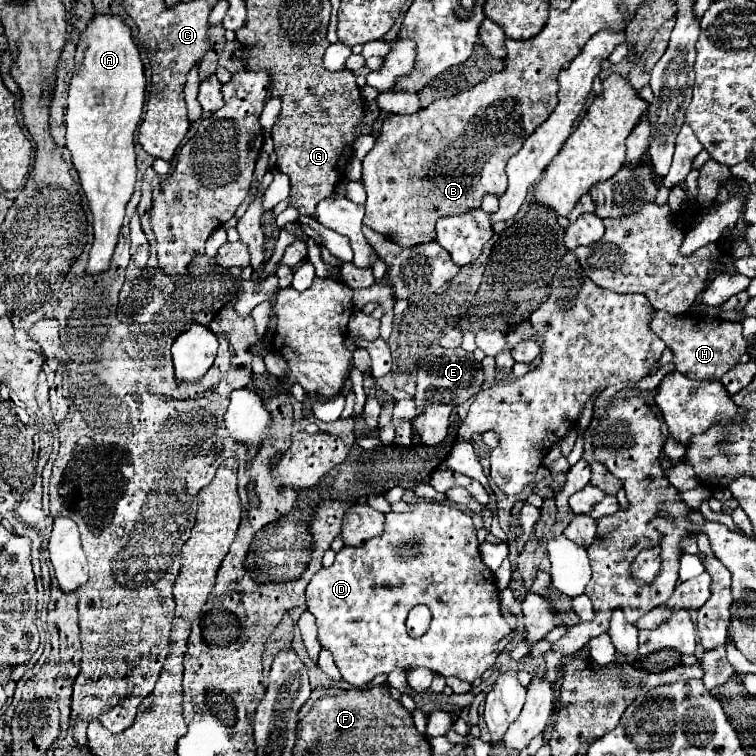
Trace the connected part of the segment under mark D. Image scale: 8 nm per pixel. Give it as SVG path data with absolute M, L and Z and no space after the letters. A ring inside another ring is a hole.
M422 500L422 502L414 502L410 504L410 510L406 512L388 512L386 514L386 522L384 522L384 532L380 536L374 536L370 540L364 540L364 544L360 546L344 546L338 554L336 560L330 568L322 568L320 572L316 572L316 576L310 580L308 588L306 588L306 606L308 612L312 612L316 616L316 628L318 628L318 642L322 648L330 650L334 656L334 662L338 666L338 670L342 672L342 680L346 680L348 684L352 684L354 688L362 688L364 684L368 684L374 676L378 674L390 674L394 668L402 668L402 670L412 670L412 668L428 668L434 674L440 674L444 678L448 676L456 676L464 682L474 682L476 678L480 678L490 666L494 666L496 658L498 658L498 648L496 644L506 638L512 628L506 622L506 618L500 614L500 596L498 596L498 588L496 588L496 580L494 574L486 568L486 564L480 558L480 550L478 550L478 538L476 538L476 528L472 524L472 516L452 508L448 504L440 504L440 502L430 502L430 500ZM416 604L426 604L432 612L432 620L430 620L430 628L422 638L412 638L406 632L406 616L412 610L412 606Z

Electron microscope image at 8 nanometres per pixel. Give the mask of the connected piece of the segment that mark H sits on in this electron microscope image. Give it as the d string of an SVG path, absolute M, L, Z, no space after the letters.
M658 310L650 320L650 328L666 342L666 348L672 350L674 372L690 380L720 380L746 352L740 324L686 324L686 318Z

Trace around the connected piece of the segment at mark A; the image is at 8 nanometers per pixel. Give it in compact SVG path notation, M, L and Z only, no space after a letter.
M96 12L82 32L76 46L76 68L68 92L68 112L66 112L66 146L72 154L72 162L80 174L82 188L86 192L90 210L94 214L94 244L90 248L90 258L86 272L98 274L108 268L114 254L120 226L124 220L124 206L128 204L134 182L136 182L136 154L134 154L134 132L138 128L142 108L146 98L146 76L138 46L132 40L132 30L124 20L110 12Z

